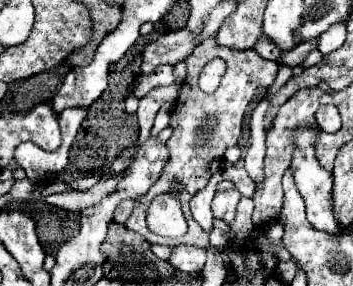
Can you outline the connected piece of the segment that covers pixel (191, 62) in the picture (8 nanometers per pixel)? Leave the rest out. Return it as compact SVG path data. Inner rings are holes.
M211 40L199 44L199 48L195 48L195 52L191 54L191 58L185 60L185 64L187 64L187 78L181 84L179 98L175 102L175 110L173 110L173 116L171 116L171 122L169 122L171 128L173 128L173 136L167 142L169 152L171 152L169 162L163 168L163 176L149 188L149 192L135 200L133 216L129 216L129 220L125 222L125 228L139 232L149 244L187 244L187 246L197 246L197 248L207 250L211 246L209 236L193 220L191 210L189 210L189 200L199 190L203 190L207 186L209 178L213 176L213 172L221 168L225 150L237 144L237 140L241 136L241 122L243 122L245 110L247 110L249 102L253 100L253 96L257 94L259 88L269 88L275 82L277 64L273 60L263 60L255 50L231 52L231 48L215 48L215 44L211 44ZM213 58L223 58L227 62L227 72L225 72L223 82L217 88L217 92L205 94L199 88L197 78L199 78L199 72L203 70L203 66ZM175 182L181 184L179 194L181 194L183 214L187 218L189 230L187 230L187 234L183 238L171 240L171 238L163 238L163 236L157 236L153 232L149 232L149 228L145 224L145 214L147 214L149 202L155 196L159 196L159 194L167 192L169 188L173 188Z

